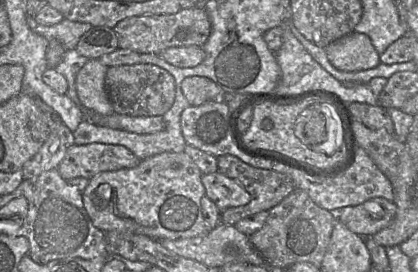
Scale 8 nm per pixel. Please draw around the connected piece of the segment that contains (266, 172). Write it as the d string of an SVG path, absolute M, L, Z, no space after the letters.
M227 154L217 157L217 166L220 173L241 184L250 195L248 204L221 211L220 221L226 225L234 226L241 219L261 211L269 211L295 189L292 180L287 175L270 169L252 167L233 155Z

